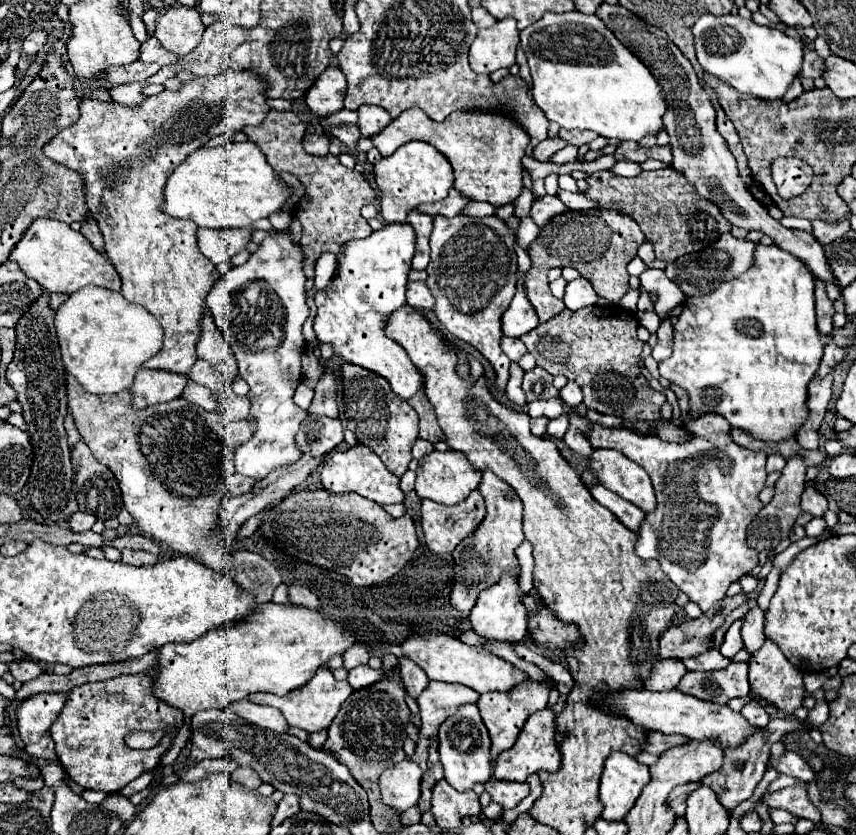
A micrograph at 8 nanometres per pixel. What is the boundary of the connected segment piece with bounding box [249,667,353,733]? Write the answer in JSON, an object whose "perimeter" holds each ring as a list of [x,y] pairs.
{"perimeter":[[[319,667],[319,671],[315,673],[311,681],[307,681],[303,687],[297,687],[295,691],[289,691],[285,697],[277,697],[269,693],[255,693],[255,695],[249,695],[249,701],[259,703],[259,705],[271,705],[283,713],[289,725],[305,729],[307,733],[313,733],[313,731],[327,729],[331,725],[331,721],[339,713],[339,707],[349,699],[351,693],[353,693],[353,687],[347,681],[337,681],[327,667]]]}

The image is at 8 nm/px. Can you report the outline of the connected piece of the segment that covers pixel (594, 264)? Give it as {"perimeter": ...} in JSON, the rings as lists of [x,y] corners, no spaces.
{"perimeter":[[[565,211],[555,215],[529,245],[531,269],[525,279],[525,293],[529,295],[539,321],[549,321],[563,311],[563,303],[551,295],[547,279],[547,271],[557,267],[559,259],[563,259],[563,267],[575,267],[585,279],[591,279],[599,297],[607,299],[611,305],[619,305],[621,297],[629,291],[627,263],[637,255],[637,249],[643,243],[645,235],[639,225],[619,211]]]}

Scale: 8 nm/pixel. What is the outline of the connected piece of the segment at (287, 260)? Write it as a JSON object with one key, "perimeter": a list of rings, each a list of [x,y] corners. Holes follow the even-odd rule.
{"perimeter":[[[277,231],[277,235],[267,237],[255,253],[251,253],[249,261],[239,267],[231,267],[225,277],[221,277],[215,287],[207,295],[207,309],[221,329],[225,341],[229,343],[237,365],[239,377],[247,381],[251,387],[249,401],[251,401],[251,417],[255,423],[253,439],[245,445],[235,449],[235,469],[241,475],[251,479],[263,479],[277,467],[289,467],[301,459],[303,451],[299,451],[295,443],[295,435],[299,431],[301,421],[307,417],[307,411],[293,403],[293,393],[301,383],[301,355],[305,353],[305,337],[301,327],[309,315],[309,307],[305,303],[305,273],[303,273],[303,251],[301,247],[291,243],[289,231]],[[271,331],[281,331],[281,341],[275,339]]]}

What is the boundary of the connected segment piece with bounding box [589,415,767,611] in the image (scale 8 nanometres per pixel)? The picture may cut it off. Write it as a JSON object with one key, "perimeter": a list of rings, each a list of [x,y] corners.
{"perimeter":[[[703,415],[693,423],[687,417],[685,427],[695,433],[695,437],[687,443],[665,443],[655,435],[641,435],[633,429],[603,429],[599,425],[593,425],[589,441],[593,447],[609,447],[625,453],[631,461],[639,463],[649,473],[657,497],[657,507],[655,511],[645,513],[643,527],[637,531],[635,551],[643,559],[659,561],[663,573],[667,573],[679,591],[697,603],[701,611],[707,611],[713,603],[725,597],[733,581],[745,573],[751,573],[751,569],[759,563],[757,551],[751,551],[747,543],[747,527],[763,507],[759,493],[763,491],[767,479],[767,455],[763,451],[751,451],[735,445],[731,439],[733,427],[719,415]]]}

